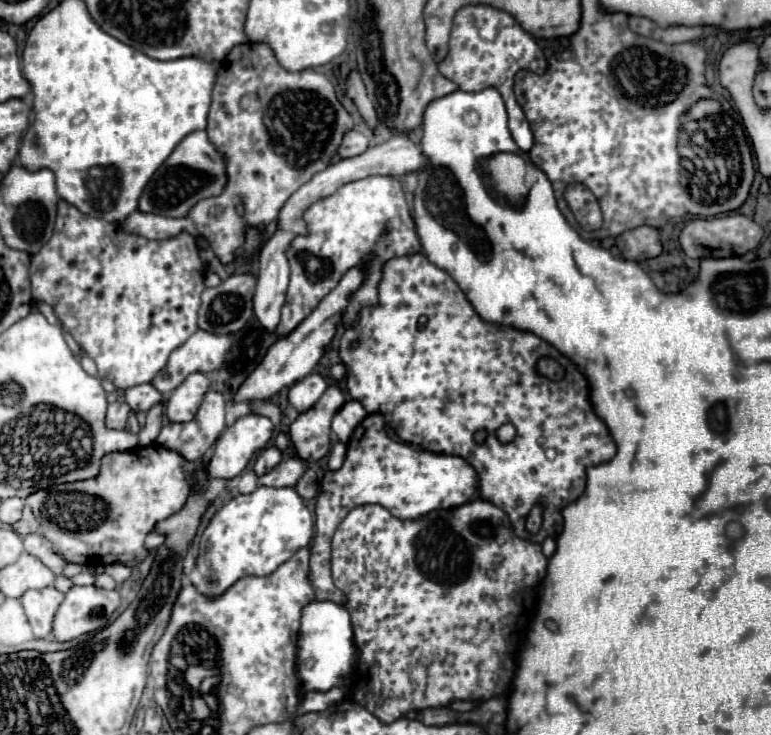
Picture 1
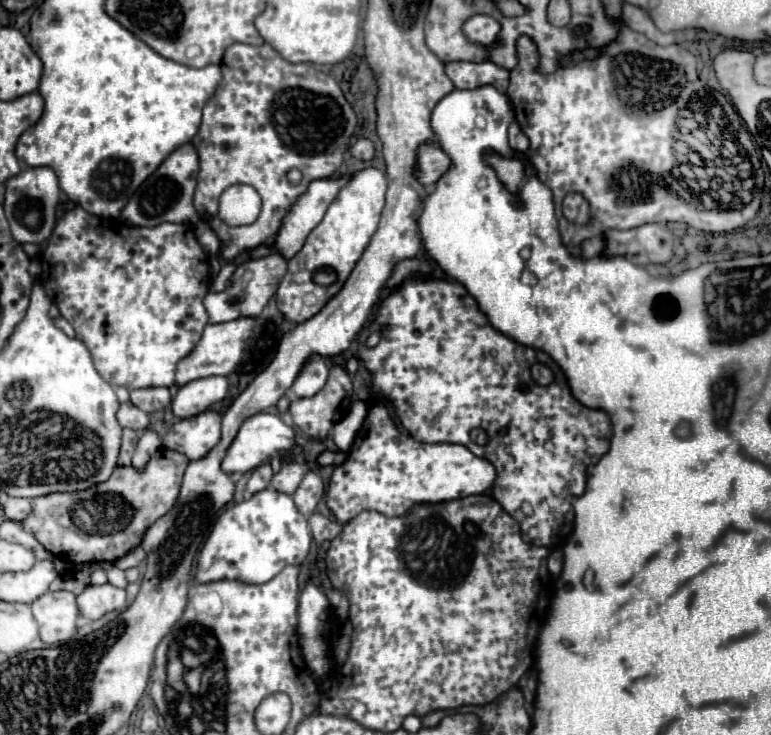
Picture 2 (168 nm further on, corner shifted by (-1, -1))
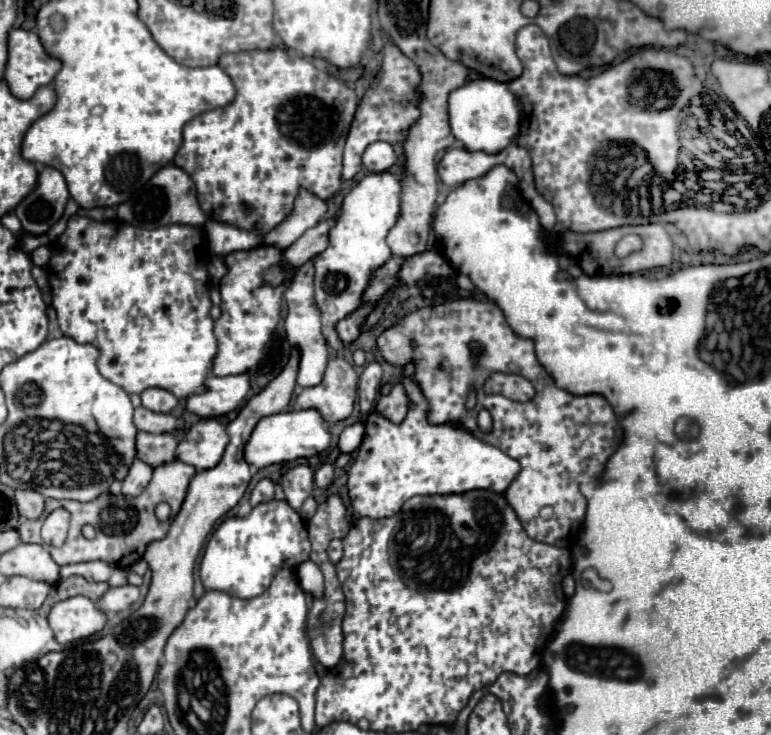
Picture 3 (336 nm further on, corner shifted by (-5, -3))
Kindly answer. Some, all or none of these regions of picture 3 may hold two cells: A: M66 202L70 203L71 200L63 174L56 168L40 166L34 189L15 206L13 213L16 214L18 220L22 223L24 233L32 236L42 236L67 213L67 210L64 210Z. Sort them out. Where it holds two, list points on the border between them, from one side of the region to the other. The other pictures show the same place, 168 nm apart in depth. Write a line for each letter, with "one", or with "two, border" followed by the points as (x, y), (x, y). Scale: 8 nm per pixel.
A: one

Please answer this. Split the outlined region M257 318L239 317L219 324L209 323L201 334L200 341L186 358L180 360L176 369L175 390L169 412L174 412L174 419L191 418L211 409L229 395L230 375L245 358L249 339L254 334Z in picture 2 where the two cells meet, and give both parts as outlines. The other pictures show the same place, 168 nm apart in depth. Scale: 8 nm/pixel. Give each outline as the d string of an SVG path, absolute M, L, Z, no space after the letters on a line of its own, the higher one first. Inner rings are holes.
M239 317L228 322L219 322L219 324L209 323L204 328L194 350L177 365L175 388L198 378L230 375L245 358L245 351L256 325L257 318L253 317Z
M210 376L191 380L175 388L169 412L174 412L174 419L191 418L211 409L229 395L229 380L226 376Z

